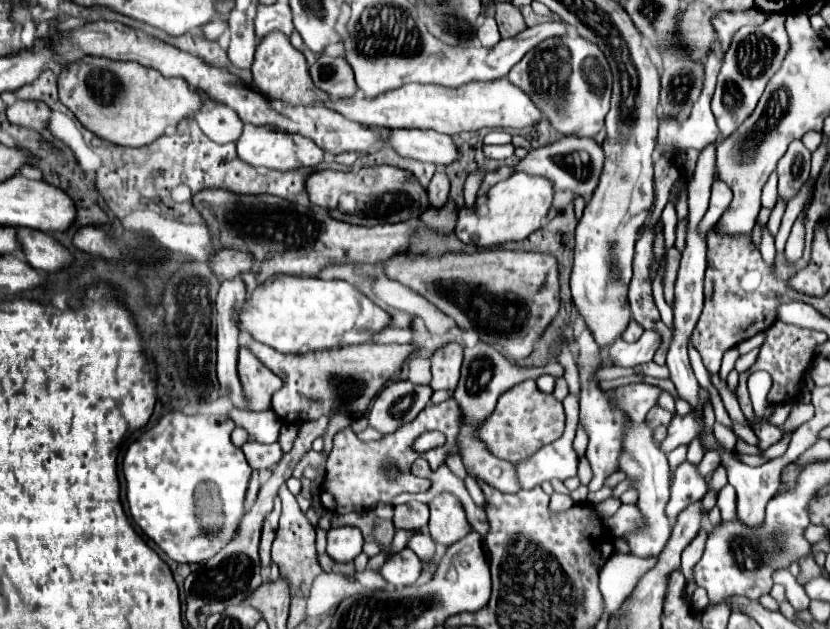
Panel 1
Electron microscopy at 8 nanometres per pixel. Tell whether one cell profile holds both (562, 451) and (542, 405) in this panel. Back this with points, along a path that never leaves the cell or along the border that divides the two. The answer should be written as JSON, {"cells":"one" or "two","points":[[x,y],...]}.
{"cells":"two","points":[[514,462],[529,458],[542,446],[550,444],[554,440],[559,440],[562,437],[566,421],[562,401]]}

